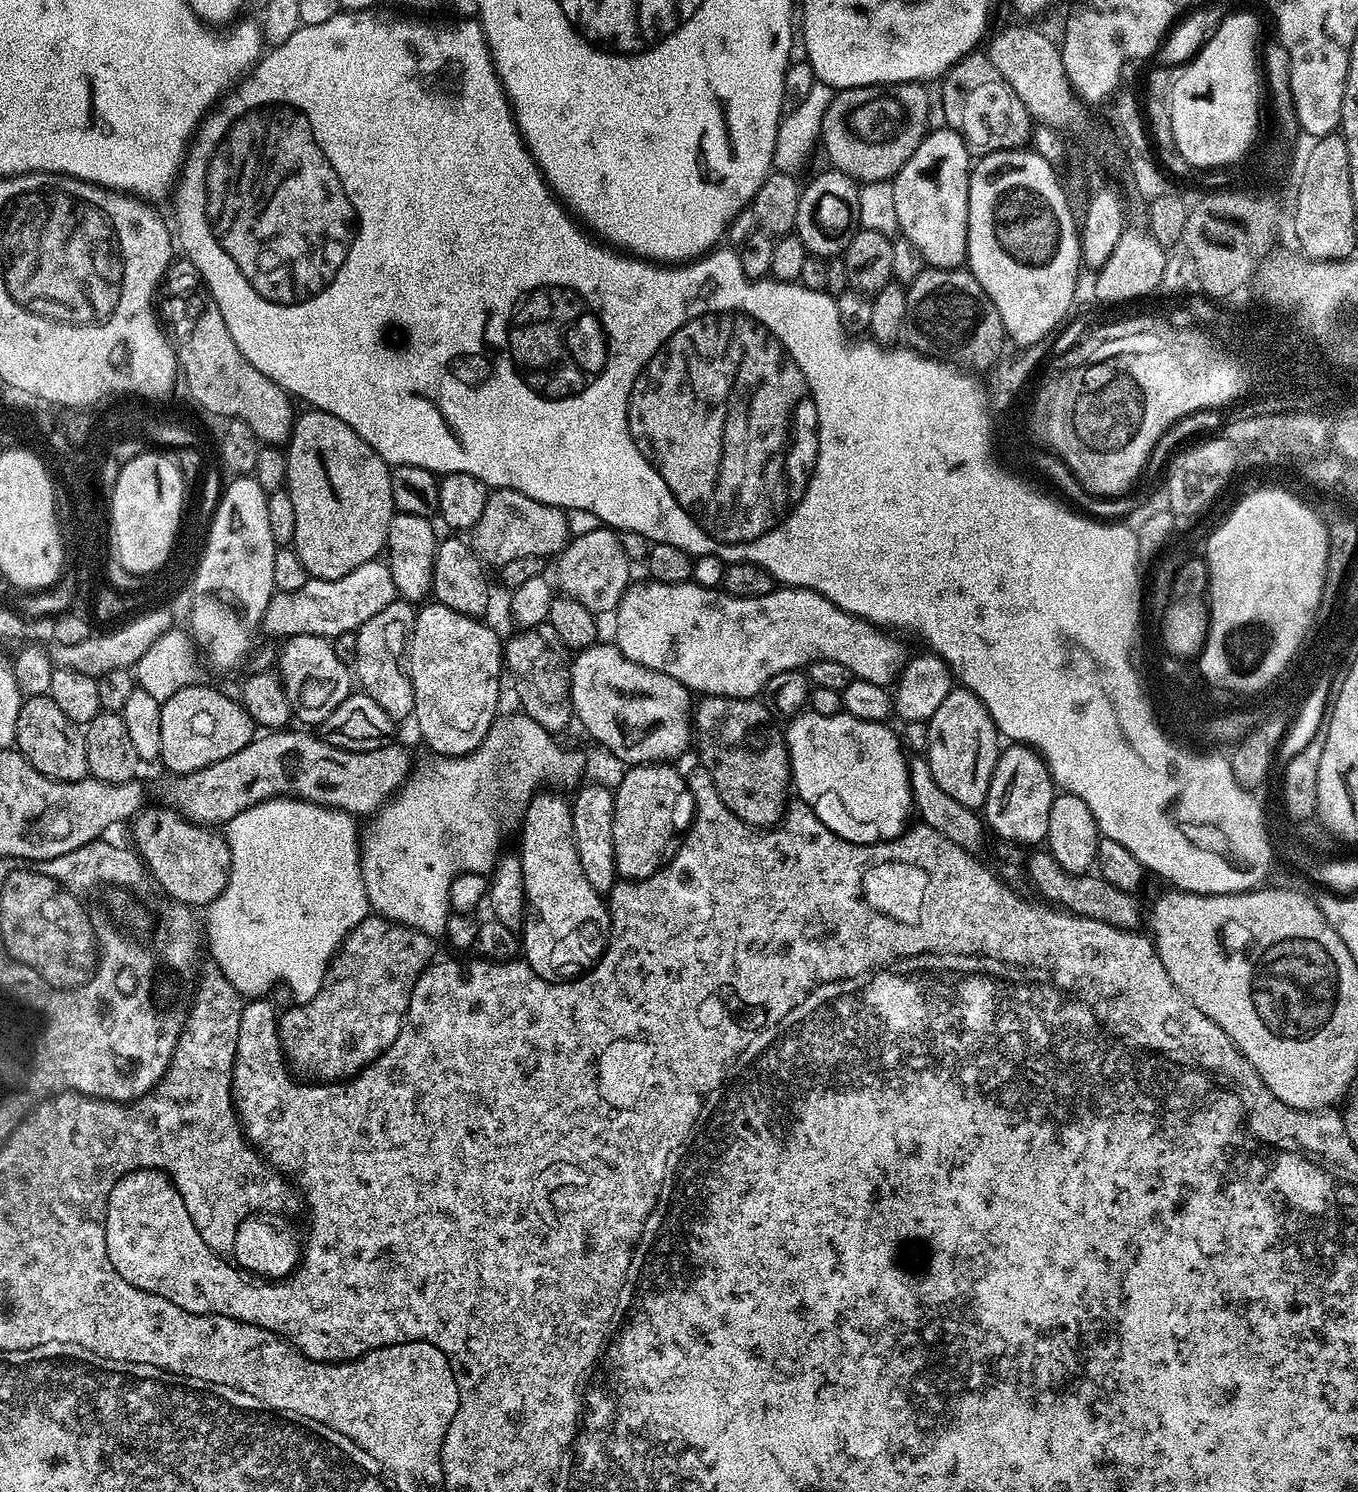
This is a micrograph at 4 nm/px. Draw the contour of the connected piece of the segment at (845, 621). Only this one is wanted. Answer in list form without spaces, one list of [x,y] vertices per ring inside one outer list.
[[[636,582],[629,586],[615,608],[614,644],[631,662],[669,675],[696,694],[750,700],[763,693],[764,684],[770,682],[774,674],[804,670],[819,660],[846,666],[846,670],[857,680],[888,686],[899,676],[900,669],[906,663],[904,648],[892,637],[895,635],[843,612],[837,604],[809,588],[780,586],[762,597],[734,597],[723,590],[704,588],[695,582],[647,583]]]

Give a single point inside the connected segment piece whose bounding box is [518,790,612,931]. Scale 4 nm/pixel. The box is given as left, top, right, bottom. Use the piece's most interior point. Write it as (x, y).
(553, 881)

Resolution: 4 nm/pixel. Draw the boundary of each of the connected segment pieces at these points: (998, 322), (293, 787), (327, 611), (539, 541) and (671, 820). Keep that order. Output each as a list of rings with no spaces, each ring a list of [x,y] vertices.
[[[926,266],[922,270],[922,274],[918,274],[918,278],[914,278],[912,284],[907,285],[907,298],[908,305],[906,306],[906,338],[907,343],[915,348],[918,352],[923,352],[930,356],[935,356],[945,362],[951,362],[957,366],[967,366],[972,370],[980,370],[976,368],[991,369],[998,360],[1000,360],[1002,353],[1005,351],[1004,344],[1006,345],[1006,337],[1004,335],[1004,327],[1002,326],[1002,318],[998,314],[998,310],[994,306],[994,302],[990,302],[990,298],[982,290],[982,286],[977,280],[974,279],[972,273],[965,270],[963,267],[959,268],[934,268]]]
[[[265,731],[238,754],[177,779],[177,784],[168,788],[173,800],[169,801],[181,816],[205,826],[227,825],[242,810],[273,797],[308,800],[324,808],[339,808],[356,818],[368,818],[403,788],[414,768],[411,754],[399,742],[378,750],[351,752],[327,744],[319,735],[288,731]]]
[[[377,558],[337,580],[308,578],[301,588],[274,592],[261,620],[261,631],[272,640],[285,640],[302,634],[333,640],[338,634],[357,631],[366,620],[392,603],[397,594],[387,563]]]
[[[509,488],[489,491],[486,510],[482,510],[482,518],[478,518],[476,527],[471,529],[471,536],[471,547],[488,566],[503,566],[506,562],[514,562],[514,558],[527,556],[552,558],[561,553],[570,541],[565,509],[543,504]]]
[[[651,763],[638,764],[627,769],[625,776],[621,778],[620,785],[615,785],[614,788],[614,866],[616,867],[616,875],[620,880],[649,880],[651,876],[661,867],[662,859],[660,855],[664,852],[664,847],[668,844],[668,839],[671,838],[675,832],[683,833],[685,829],[693,823],[694,820],[694,797],[688,788],[688,782],[685,773],[679,772],[671,763]]]

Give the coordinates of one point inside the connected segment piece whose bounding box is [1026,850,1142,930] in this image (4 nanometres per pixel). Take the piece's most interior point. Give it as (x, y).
(1080, 894)

